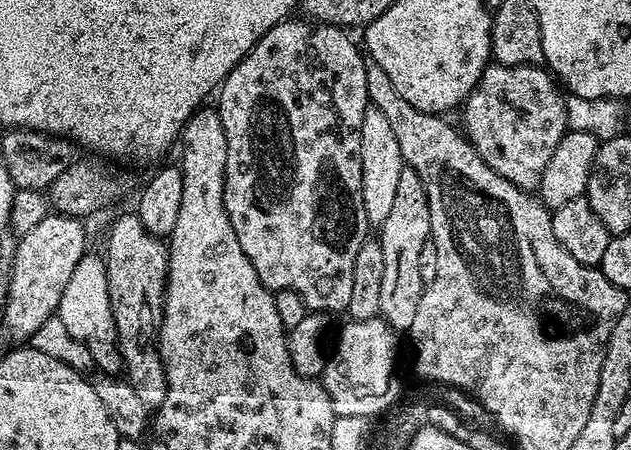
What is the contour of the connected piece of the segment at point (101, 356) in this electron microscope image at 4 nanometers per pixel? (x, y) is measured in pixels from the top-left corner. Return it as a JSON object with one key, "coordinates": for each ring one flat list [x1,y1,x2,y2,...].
{"coordinates":[[85,253,82,261,78,261,74,273,70,273,70,282,62,292,58,317,62,325,66,325,66,333,70,333,70,337,88,344,97,372,113,377,121,374,124,358,120,356,118,341,110,337,114,331,110,309,110,289,106,281,106,265,99,254]]}

